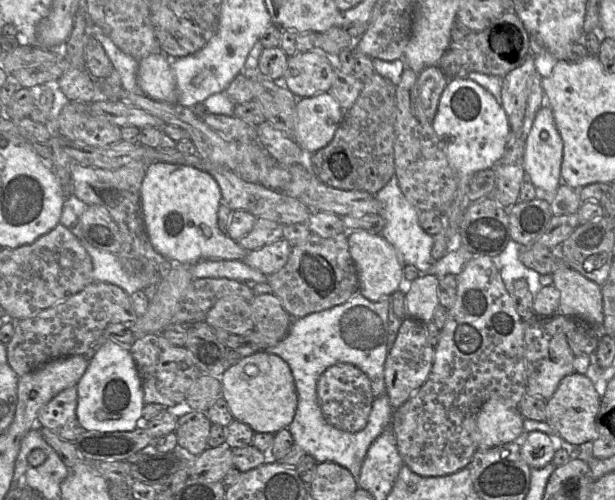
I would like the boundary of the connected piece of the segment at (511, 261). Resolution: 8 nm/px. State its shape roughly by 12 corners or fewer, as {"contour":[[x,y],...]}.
{"contour":[[510,239],[491,259],[511,296],[514,282],[524,279],[535,298],[540,274],[520,261],[521,247]]}

